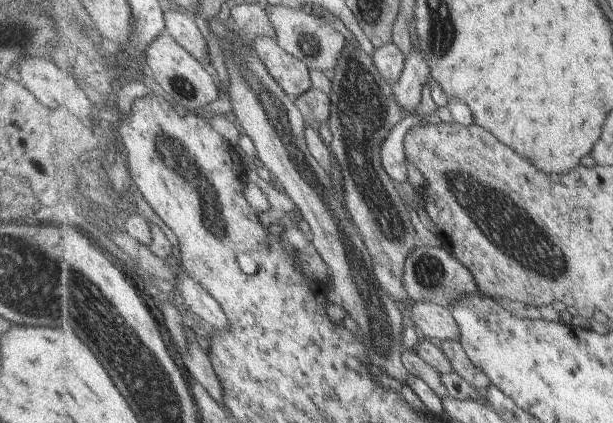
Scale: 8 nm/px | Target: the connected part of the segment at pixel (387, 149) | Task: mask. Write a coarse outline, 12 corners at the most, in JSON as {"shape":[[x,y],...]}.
{"shape":[[404,118],[382,143],[381,163],[394,181],[408,183]]}

